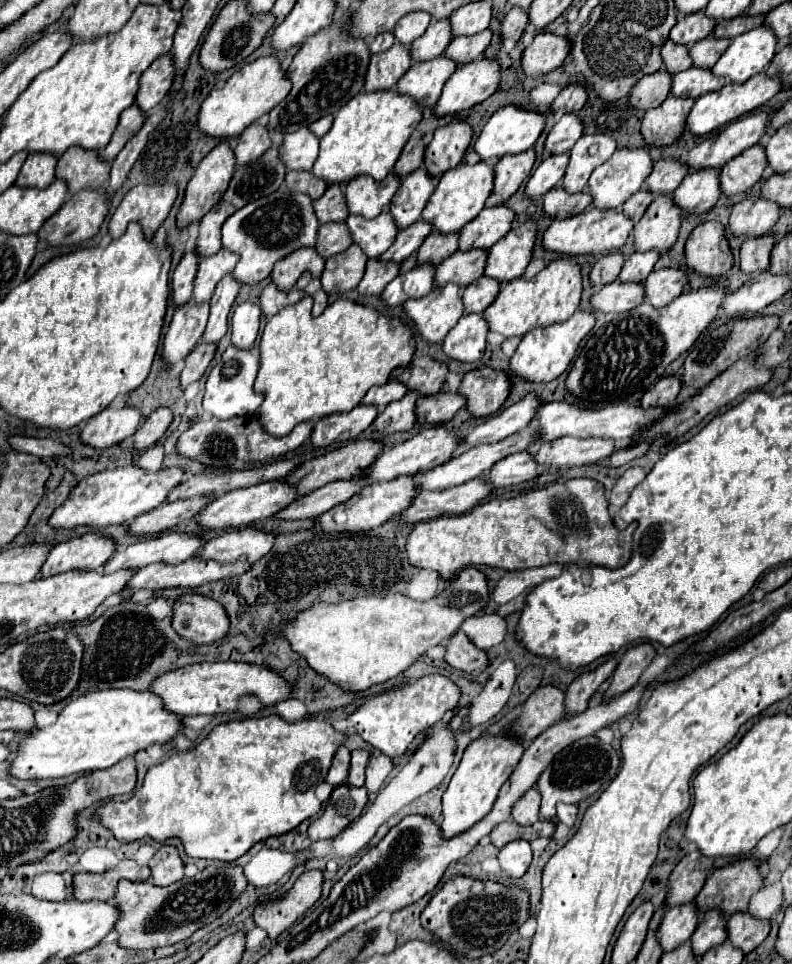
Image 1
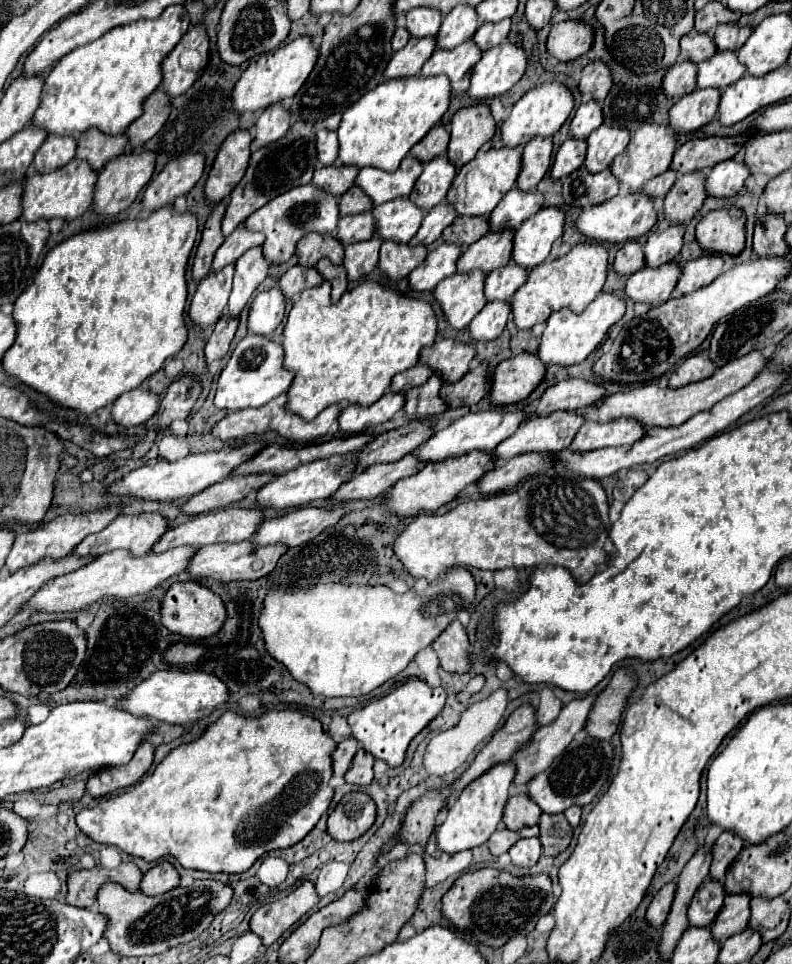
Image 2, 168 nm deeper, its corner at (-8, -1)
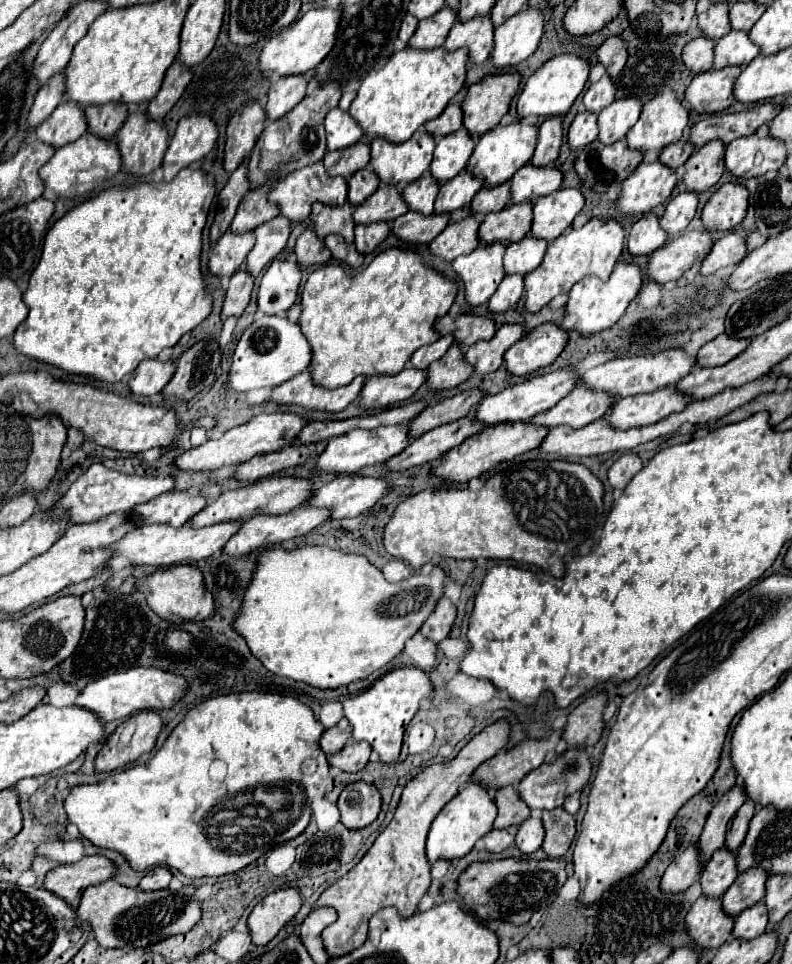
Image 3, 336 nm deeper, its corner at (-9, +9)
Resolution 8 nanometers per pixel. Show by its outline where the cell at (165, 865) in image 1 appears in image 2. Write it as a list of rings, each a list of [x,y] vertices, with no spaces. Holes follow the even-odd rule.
[[[162,859],[144,875],[140,891],[146,895],[162,895],[164,891],[170,891],[178,885],[180,885],[178,871],[172,867],[170,861]]]

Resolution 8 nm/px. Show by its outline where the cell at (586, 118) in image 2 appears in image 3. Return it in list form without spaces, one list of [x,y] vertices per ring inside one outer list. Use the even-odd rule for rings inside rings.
[[[605,73],[597,83],[591,83],[587,93],[583,95],[583,105],[587,111],[593,111],[593,113],[599,113],[605,105],[609,105],[611,101],[615,101],[615,83],[613,79]]]

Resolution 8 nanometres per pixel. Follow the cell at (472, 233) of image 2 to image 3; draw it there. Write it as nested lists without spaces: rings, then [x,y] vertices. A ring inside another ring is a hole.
[[[509,181],[497,187],[483,187],[471,201],[471,209],[473,215],[487,215],[487,213],[495,213],[501,211],[503,207],[507,207],[511,203],[511,185]]]

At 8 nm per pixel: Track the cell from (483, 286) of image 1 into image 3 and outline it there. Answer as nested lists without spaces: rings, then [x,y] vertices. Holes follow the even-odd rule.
[[[527,237],[515,245],[507,245],[505,253],[505,273],[525,275],[541,265],[547,251],[547,241]]]

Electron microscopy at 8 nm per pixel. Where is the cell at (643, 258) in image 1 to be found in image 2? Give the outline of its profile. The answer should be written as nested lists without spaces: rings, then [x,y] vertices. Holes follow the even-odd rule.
[[[684,225],[660,227],[658,231],[654,231],[644,245],[646,267],[656,269],[664,263],[670,263],[682,249],[682,235],[684,235]]]

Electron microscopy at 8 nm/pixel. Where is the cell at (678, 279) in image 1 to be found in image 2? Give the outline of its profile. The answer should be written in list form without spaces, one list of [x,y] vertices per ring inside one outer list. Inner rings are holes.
[[[716,253],[684,263],[678,283],[676,283],[676,291],[686,295],[700,287],[706,287],[710,281],[714,281],[722,273],[722,265],[724,265],[722,257]]]

